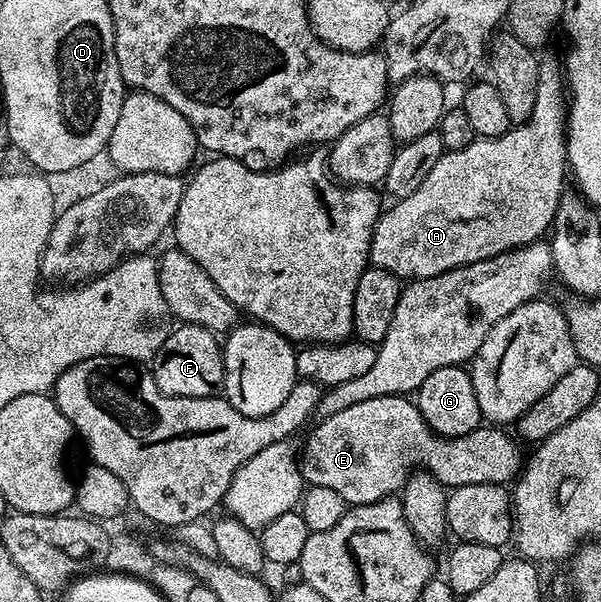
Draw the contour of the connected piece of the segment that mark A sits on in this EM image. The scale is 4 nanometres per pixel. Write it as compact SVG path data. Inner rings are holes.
M544 56L540 58L538 97L534 100L534 112L530 112L530 116L526 121L513 125L502 136L497 138L476 138L468 146L463 146L457 150L445 149L441 153L438 164L434 164L434 168L430 168L426 180L422 180L422 184L418 184L418 188L414 188L414 192L410 192L410 196L393 201L391 203L392 207L389 210L387 207L381 213L380 219L376 221L376 227L372 229L372 243L368 252L371 265L390 271L395 278L415 280L438 276L447 270L453 270L466 264L474 264L478 260L493 258L507 250L513 250L531 242L541 241L549 233L556 215L556 209L560 203L560 195L565 193L564 178L566 182L566 79L561 59L559 57L546 58Z

